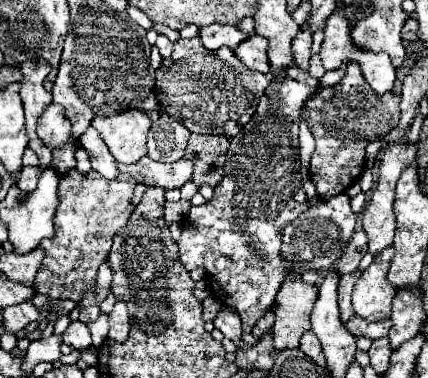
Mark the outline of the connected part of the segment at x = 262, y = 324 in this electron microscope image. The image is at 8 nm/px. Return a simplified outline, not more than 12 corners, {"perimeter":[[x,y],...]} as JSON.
{"perimeter":[[268,311],[264,319],[252,327],[254,337],[262,337],[274,325],[274,313]]}

